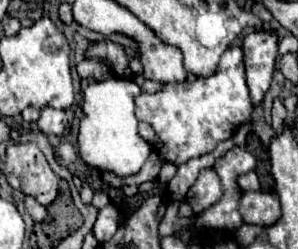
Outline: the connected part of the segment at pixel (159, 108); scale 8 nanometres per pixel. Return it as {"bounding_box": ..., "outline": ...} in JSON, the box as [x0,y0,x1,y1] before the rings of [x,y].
{"bounding_box":[136,46,252,164],"outline":[[[232,46],[224,52],[218,72],[208,76],[208,78],[196,78],[194,82],[180,82],[180,84],[168,84],[164,90],[156,92],[156,94],[146,94],[142,92],[136,98],[136,118],[142,122],[148,122],[158,138],[160,138],[160,146],[156,148],[164,160],[174,162],[174,164],[184,164],[190,158],[202,156],[206,152],[212,152],[216,148],[218,142],[230,138],[252,114],[252,100],[248,96],[248,84],[244,80],[244,54],[240,46]]]}

